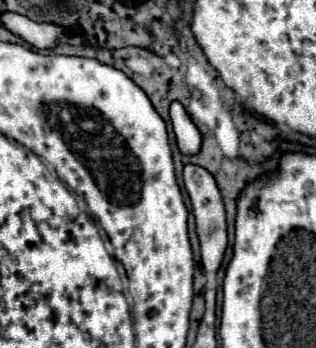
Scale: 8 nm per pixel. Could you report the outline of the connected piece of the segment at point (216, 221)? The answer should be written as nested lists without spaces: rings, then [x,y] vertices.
[[[186,165],[184,167],[184,187],[186,187],[186,193],[190,197],[194,217],[196,217],[196,233],[200,237],[204,271],[218,271],[222,257],[224,257],[224,251],[226,251],[226,245],[228,245],[228,237],[226,237],[224,203],[222,203],[220,191],[216,187],[216,181],[206,169],[202,169],[198,165]]]

